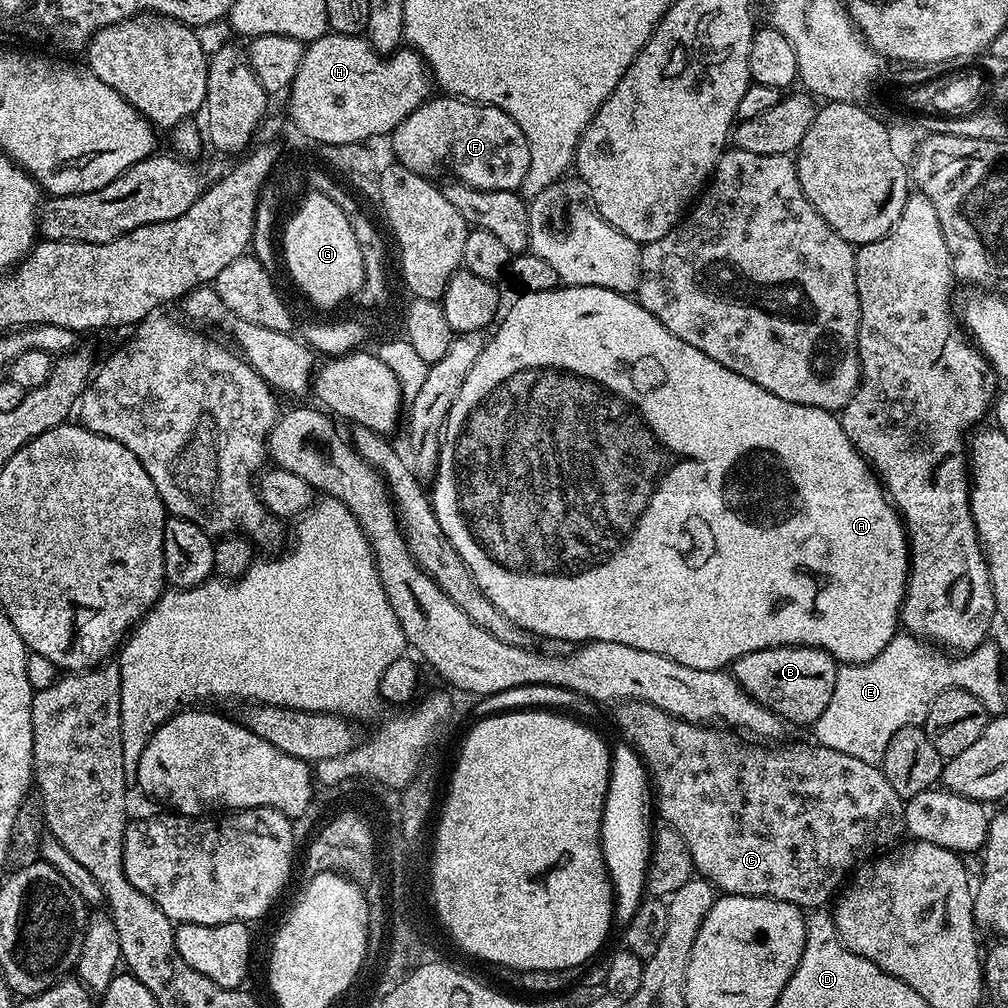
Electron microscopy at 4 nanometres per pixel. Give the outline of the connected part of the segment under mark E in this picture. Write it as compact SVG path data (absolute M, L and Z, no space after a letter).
M898 634L889 642L886 650L878 654L878 658L870 658L870 662L865 664L845 664L837 667L834 695L830 698L826 710L822 710L822 718L818 718L814 725L815 743L830 750L838 750L841 754L850 754L850 758L862 758L862 762L883 765L890 738L894 738L900 728L911 724L923 725L934 698L951 688L961 688L974 694L974 698L978 698L978 702L982 702L982 706L988 709L989 713L1000 714L1005 711L1004 684L1000 681L1000 652L992 642L980 644L973 652L953 658L937 650L931 643L911 634Z

